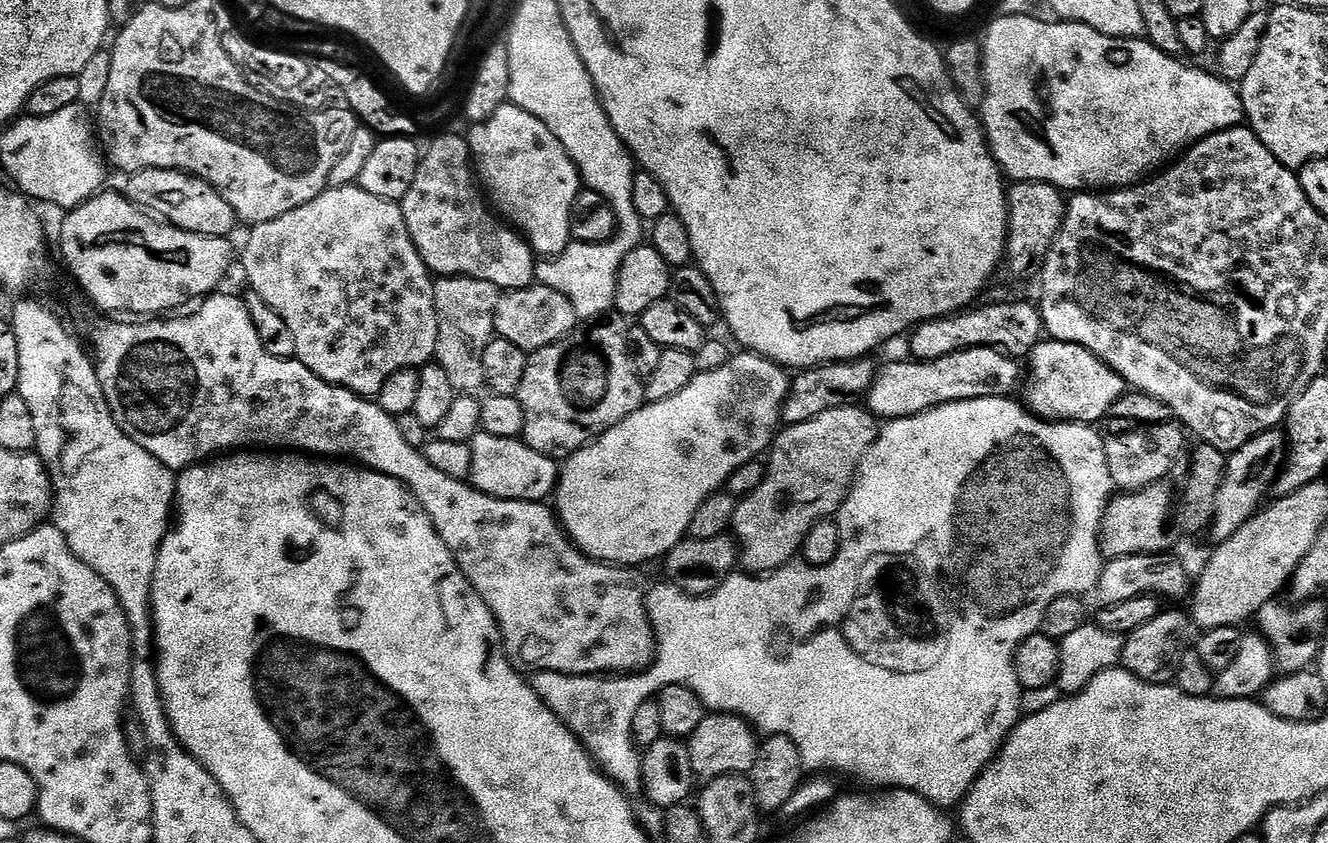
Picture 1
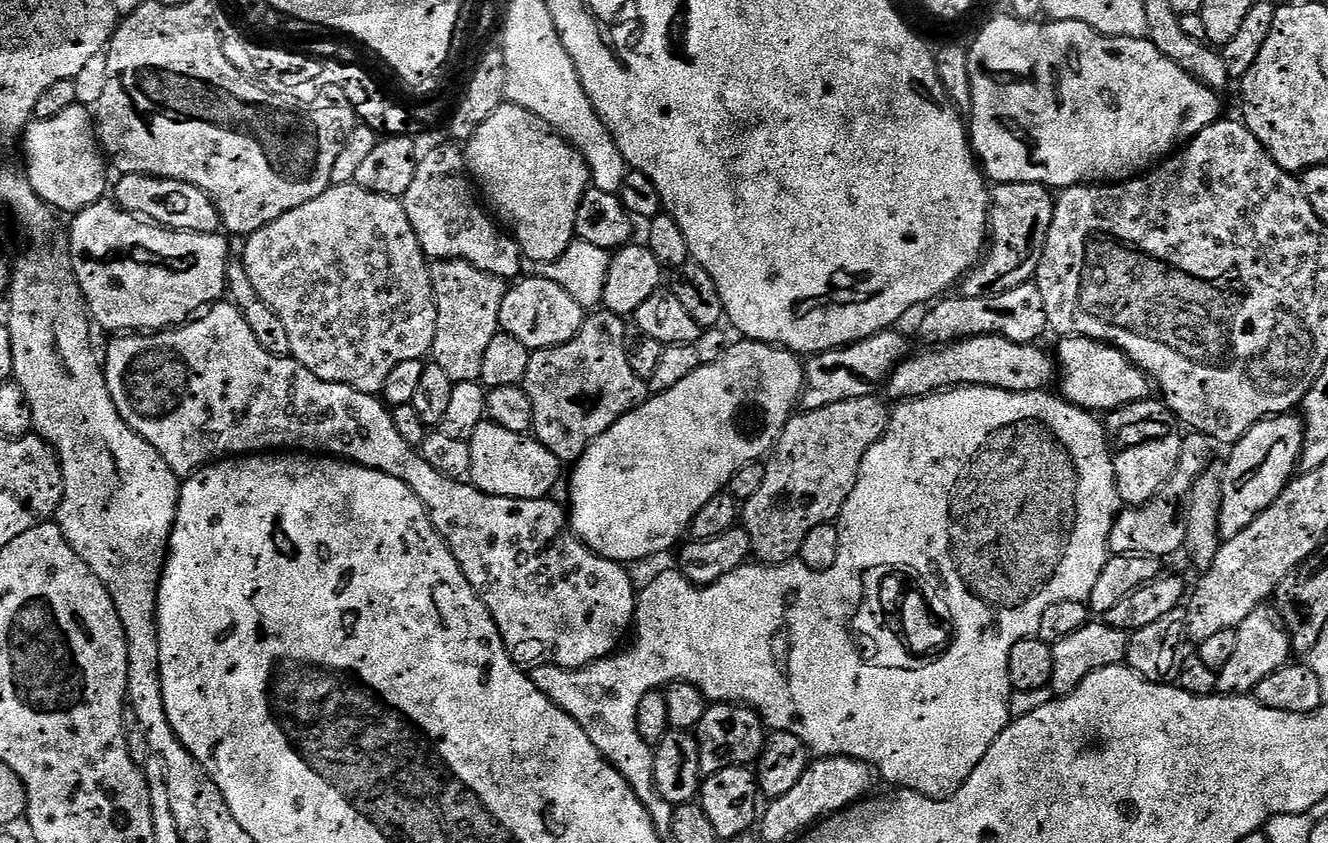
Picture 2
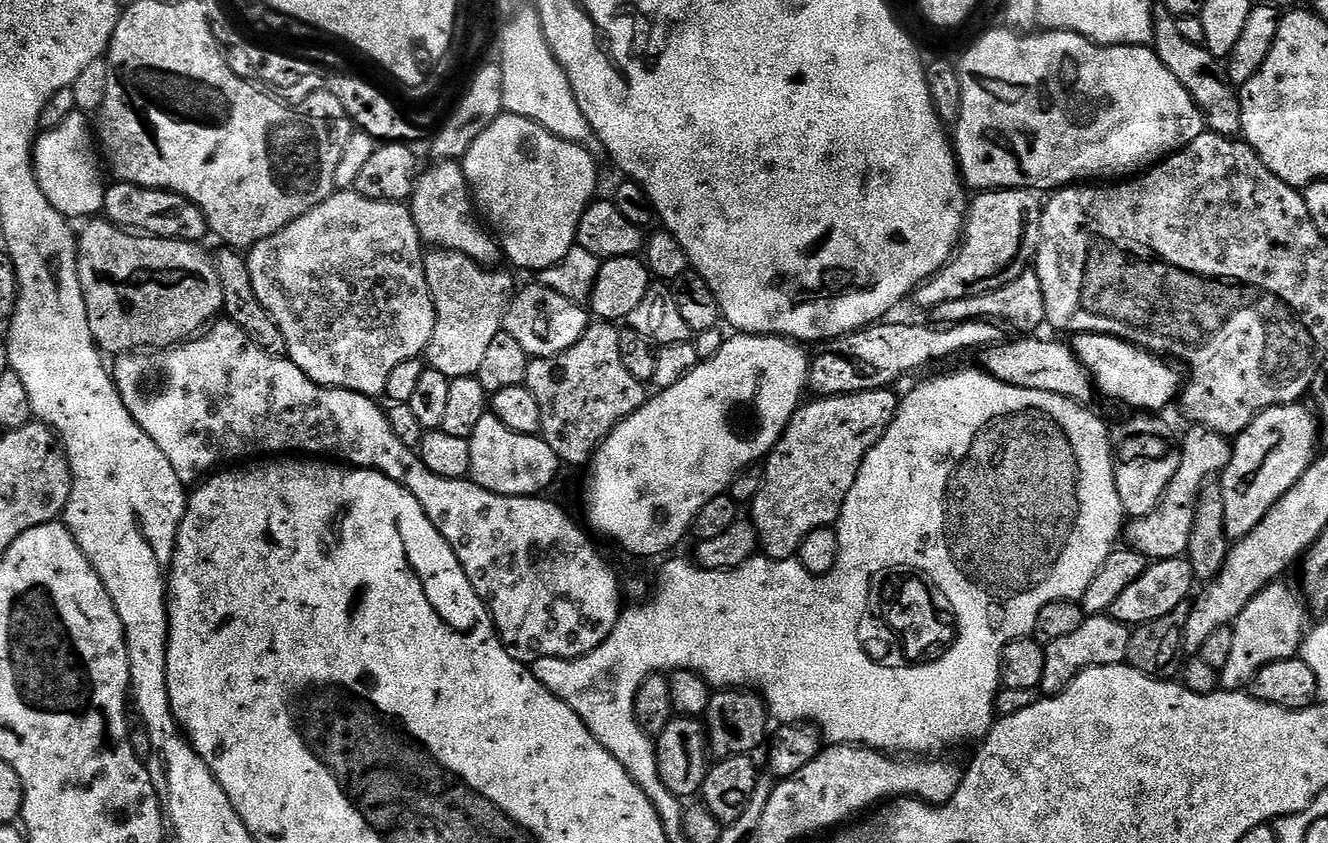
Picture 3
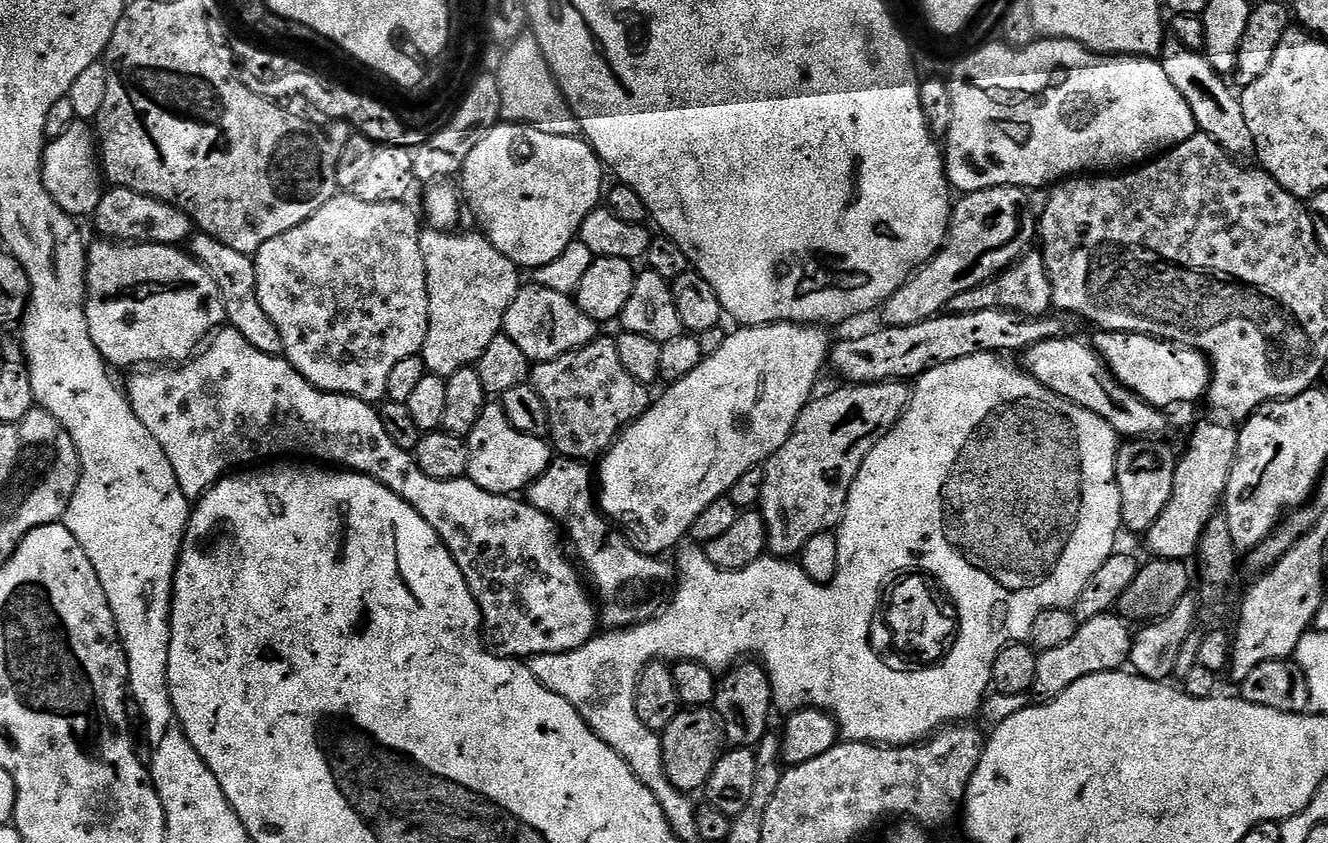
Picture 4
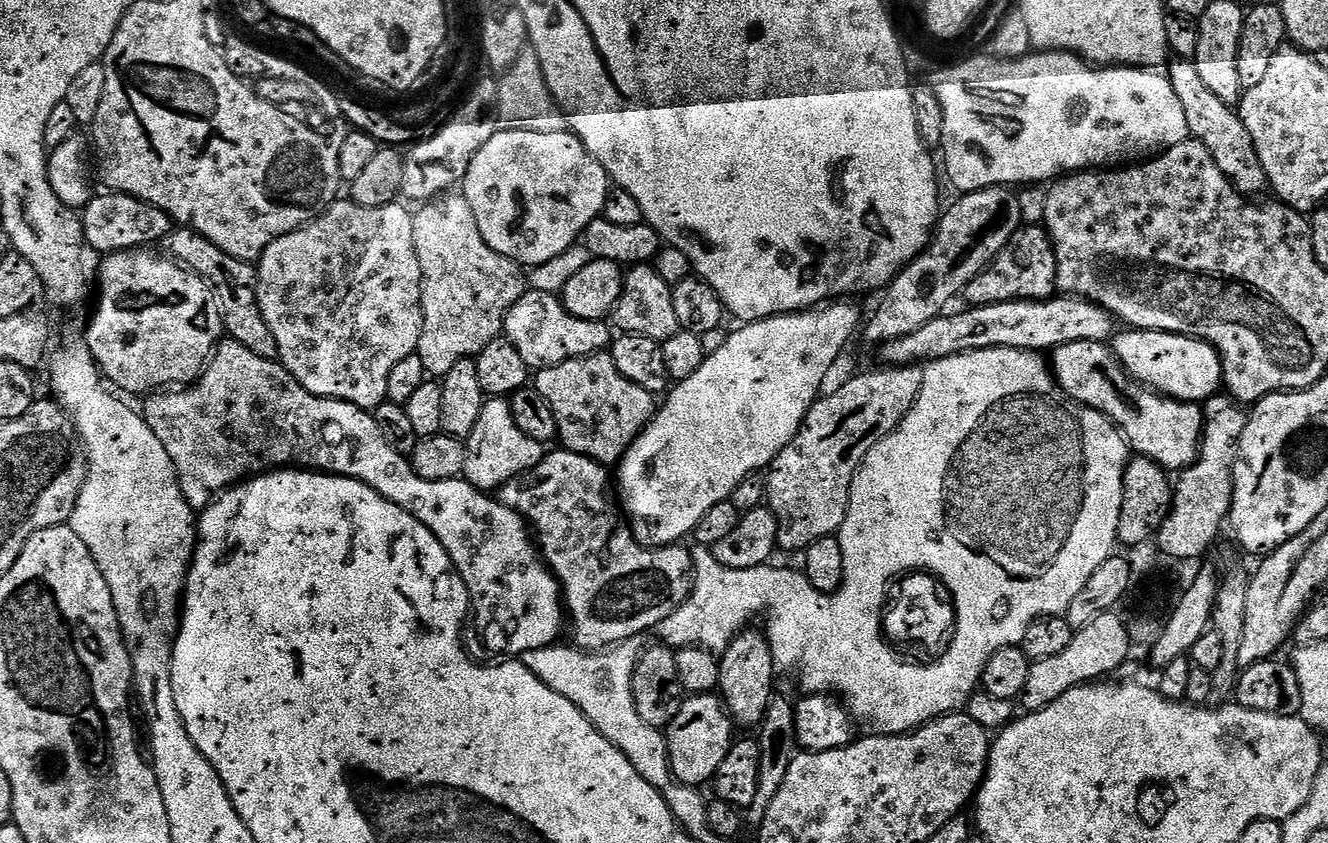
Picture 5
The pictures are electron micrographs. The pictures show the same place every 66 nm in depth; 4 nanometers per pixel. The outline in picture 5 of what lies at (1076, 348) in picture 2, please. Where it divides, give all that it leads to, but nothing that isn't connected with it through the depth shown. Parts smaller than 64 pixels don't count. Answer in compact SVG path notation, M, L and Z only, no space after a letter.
M1145 328L1122 330L1113 335L1110 347L1120 360L1120 365L1140 384L1168 396L1171 400L1181 400L1187 404L1203 405L1205 400L1217 395L1224 383L1224 371L1220 354L1205 340L1195 340L1193 336L1183 336L1173 332L1159 332Z

